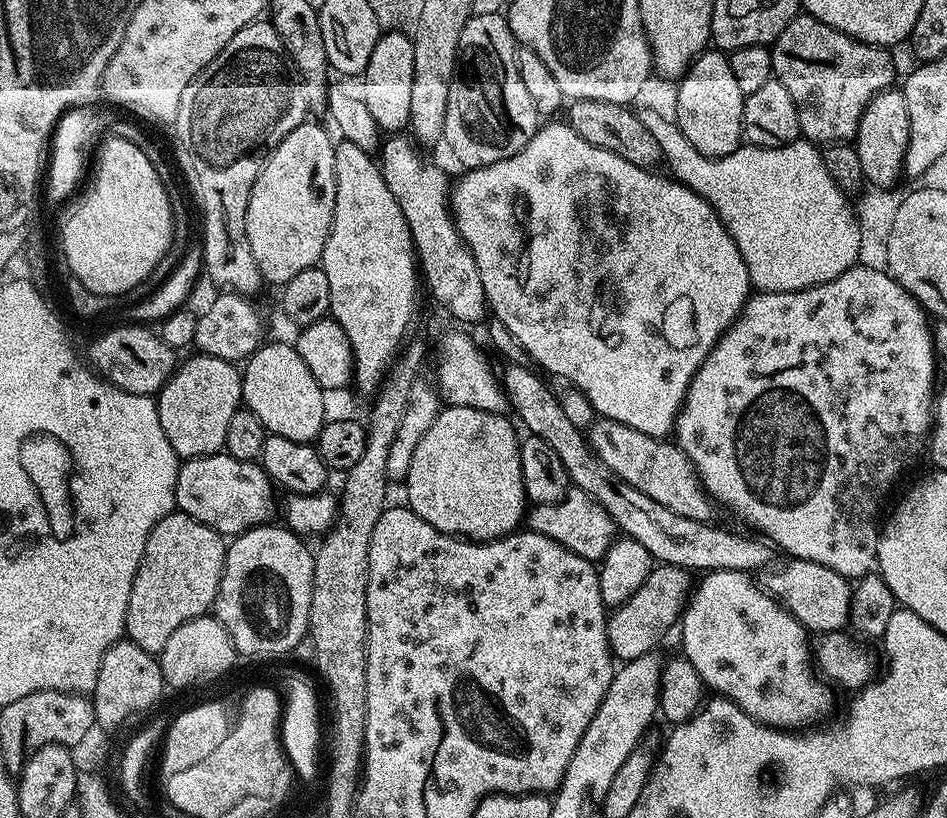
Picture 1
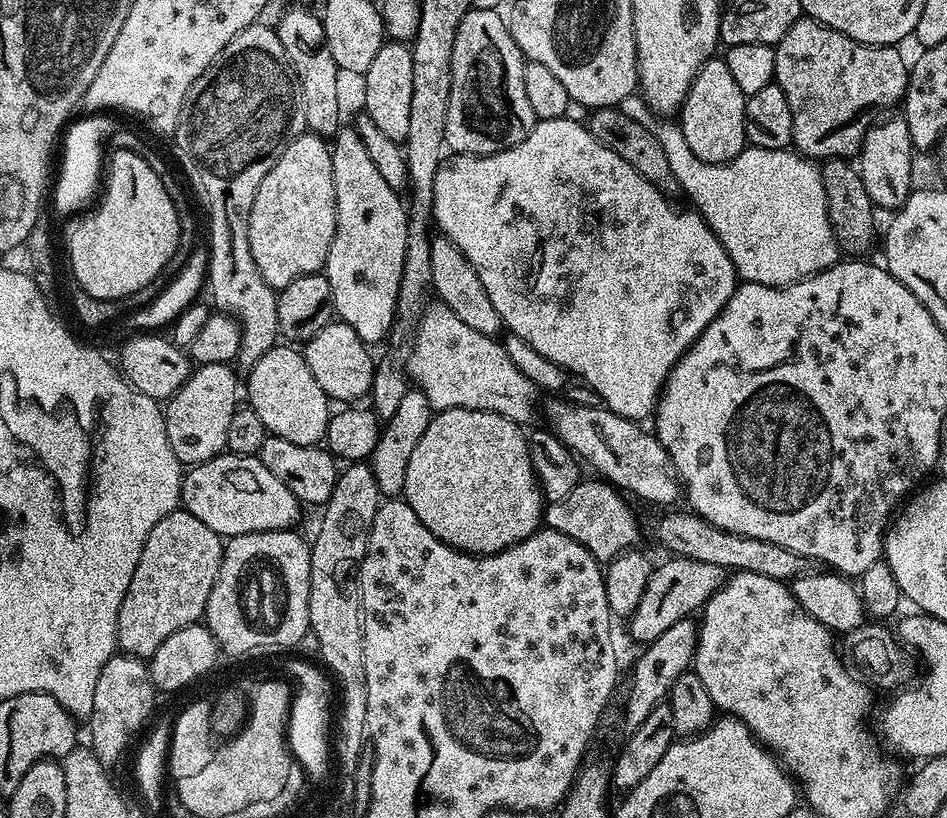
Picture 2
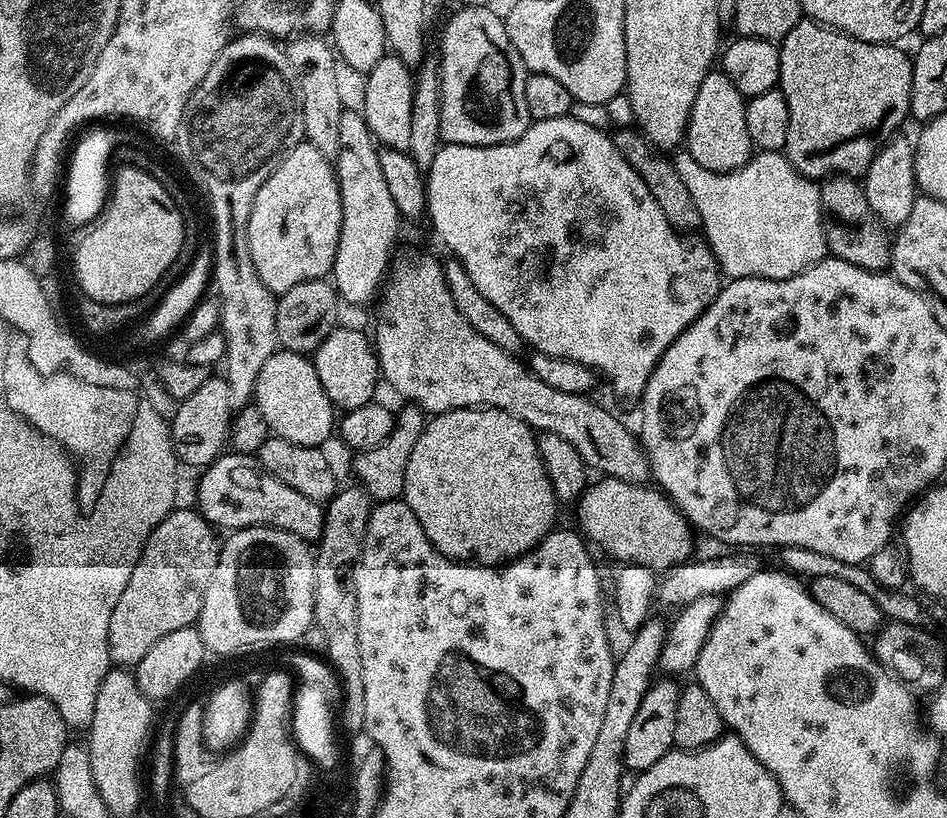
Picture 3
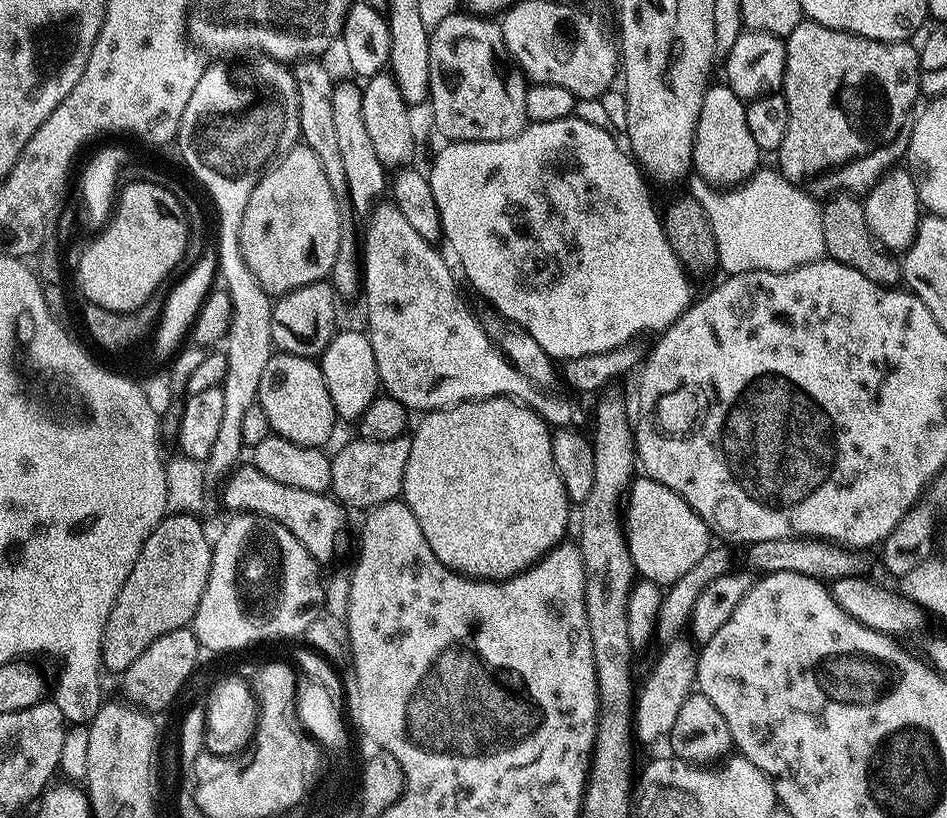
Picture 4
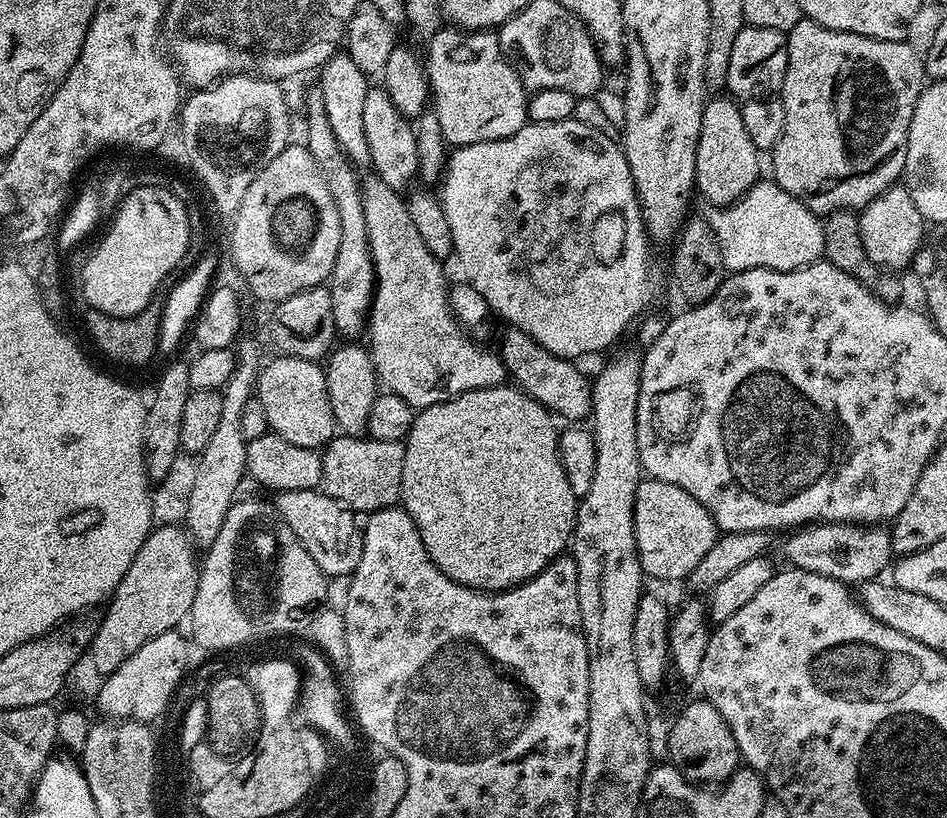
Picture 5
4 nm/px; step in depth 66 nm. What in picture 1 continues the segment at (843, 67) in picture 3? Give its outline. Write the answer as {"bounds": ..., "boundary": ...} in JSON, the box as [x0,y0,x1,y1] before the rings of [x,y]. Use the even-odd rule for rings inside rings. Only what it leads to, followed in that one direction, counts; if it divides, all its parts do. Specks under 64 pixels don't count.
{"bounds":[770,14,896,146],"boundary":[[[797,14],[790,26],[782,30],[776,43],[771,45],[770,51],[774,79],[782,82],[782,86],[790,90],[790,98],[794,98],[801,137],[817,146],[855,141],[866,106],[879,92],[889,91],[893,87],[892,79],[896,76],[896,64],[887,47],[863,44],[861,40],[842,34],[807,14]]]}

